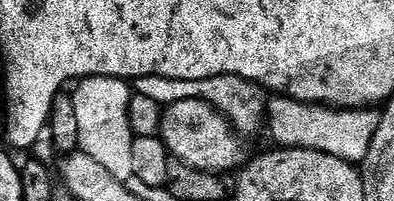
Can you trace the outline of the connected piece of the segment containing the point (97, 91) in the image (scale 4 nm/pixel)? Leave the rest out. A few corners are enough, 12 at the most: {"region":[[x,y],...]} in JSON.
{"region":[[240,75],[201,81],[91,76],[71,100],[79,150],[133,177],[129,101],[200,99],[236,132],[265,127],[268,92]]}

